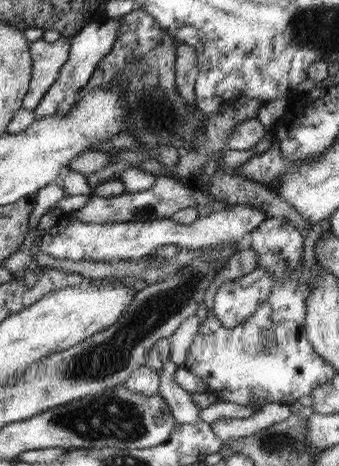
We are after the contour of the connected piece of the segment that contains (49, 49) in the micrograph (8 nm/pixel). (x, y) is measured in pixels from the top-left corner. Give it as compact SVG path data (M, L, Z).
M61 36L53 43L37 40L28 42L32 57L32 76L28 92L22 101L22 108L34 110L47 90L55 83L60 69L67 63L70 38Z

